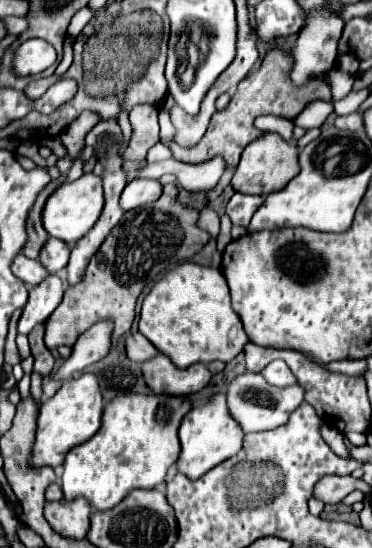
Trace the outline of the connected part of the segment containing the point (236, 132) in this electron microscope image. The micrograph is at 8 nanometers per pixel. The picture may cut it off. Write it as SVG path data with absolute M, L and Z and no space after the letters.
M277 47L273 51L269 51L265 55L261 67L255 69L253 73L249 73L247 79L239 83L237 93L231 99L231 103L227 105L227 109L223 109L223 111L219 111L219 113L215 113L211 117L209 129L203 135L203 139L195 147L191 147L187 151L173 151L173 157L177 161L185 161L185 163L203 163L205 159L213 159L213 155L221 155L221 159L225 159L225 165L235 169L243 149L247 147L247 143L255 141L261 135L261 131L257 131L253 127L255 117L271 113L271 115L279 115L279 117L285 117L285 119L295 119L311 101L315 101L315 99L331 101L329 83L327 83L325 77L323 79L321 77L313 79L309 83L309 89L303 89L303 91L297 89L287 77L289 67L291 67L289 63L291 63L291 57L281 53Z

